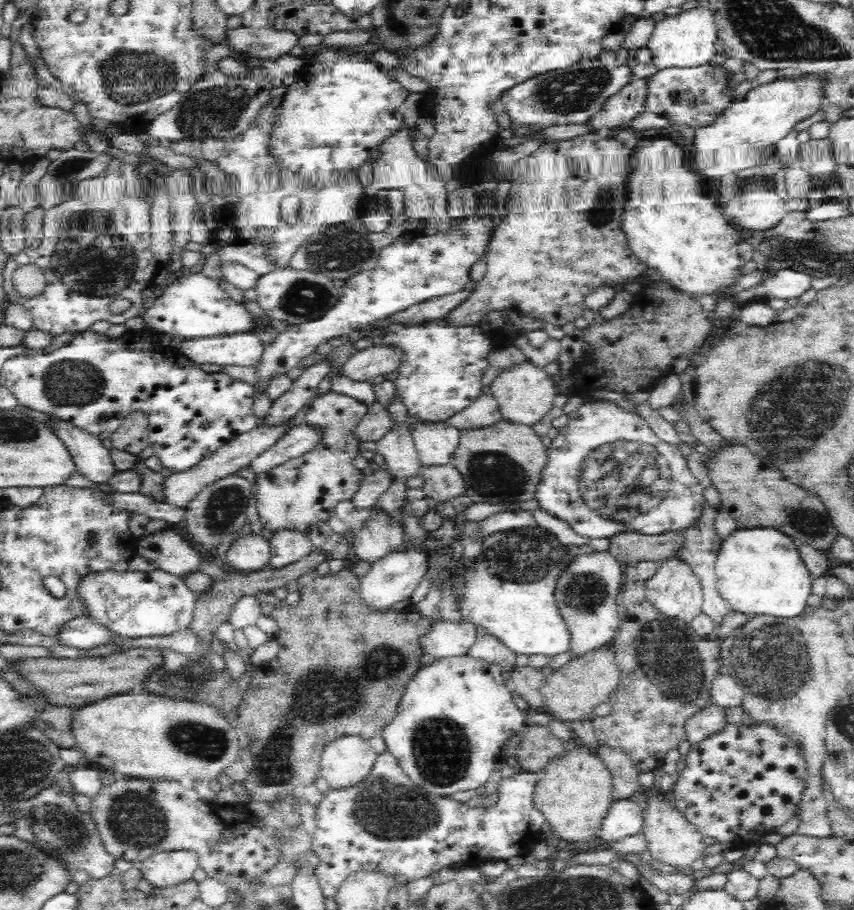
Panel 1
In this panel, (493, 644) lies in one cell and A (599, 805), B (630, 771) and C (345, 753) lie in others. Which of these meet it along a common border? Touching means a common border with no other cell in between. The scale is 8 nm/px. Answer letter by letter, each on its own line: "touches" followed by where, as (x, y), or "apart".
A: apart
B: apart
C: apart

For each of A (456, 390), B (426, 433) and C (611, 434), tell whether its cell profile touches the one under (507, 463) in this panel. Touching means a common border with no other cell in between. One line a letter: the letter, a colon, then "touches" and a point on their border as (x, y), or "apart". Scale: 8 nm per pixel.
A: apart
B: touches (455, 448)
C: touches (541, 472)

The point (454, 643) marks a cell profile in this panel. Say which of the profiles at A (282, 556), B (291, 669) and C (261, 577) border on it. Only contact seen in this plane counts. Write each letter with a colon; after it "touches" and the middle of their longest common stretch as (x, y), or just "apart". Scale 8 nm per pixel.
A: apart
B: touches (423, 637)
C: apart

